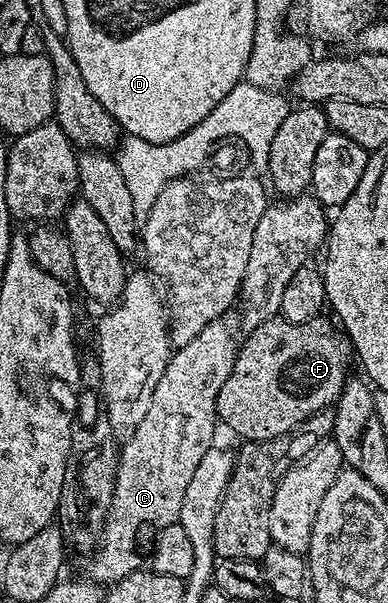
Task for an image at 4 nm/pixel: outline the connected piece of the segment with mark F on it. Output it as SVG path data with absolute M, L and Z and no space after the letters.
M282 318L264 320L249 336L240 341L235 366L223 382L217 399L217 419L225 424L242 441L275 440L288 437L292 428L300 429L311 414L332 409L346 380L350 379L349 363L354 363L355 353L344 331L332 328L324 318L296 324Z

